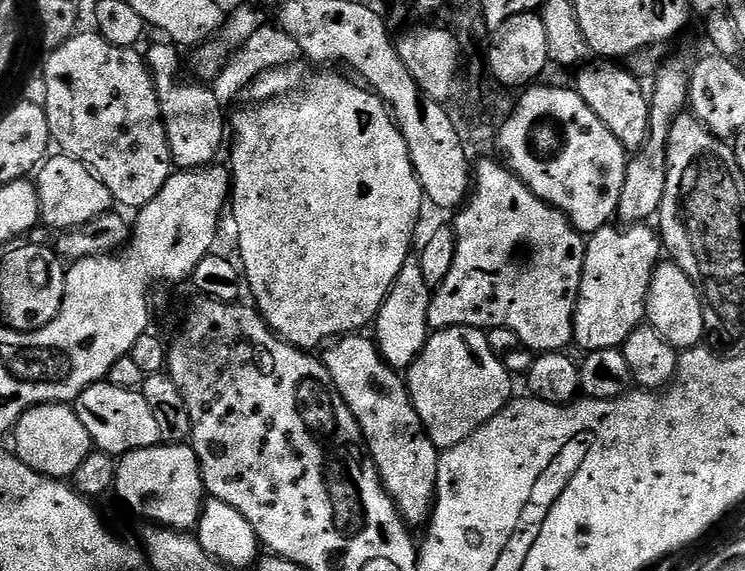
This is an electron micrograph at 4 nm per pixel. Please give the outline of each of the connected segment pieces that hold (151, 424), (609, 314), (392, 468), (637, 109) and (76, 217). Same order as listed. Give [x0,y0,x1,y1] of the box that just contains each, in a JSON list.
[[74,382,161,458],[572,223,662,353],[322,334,440,525],[575,62,650,154],[34,155,114,230]]

